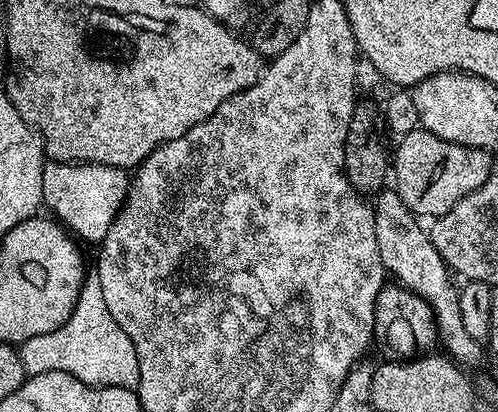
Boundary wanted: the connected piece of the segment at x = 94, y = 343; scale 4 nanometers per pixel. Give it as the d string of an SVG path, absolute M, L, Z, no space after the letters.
M94 271L87 272L76 299L76 307L65 323L56 327L56 331L48 331L21 342L18 354L24 363L24 371L32 377L48 371L64 371L86 385L137 390L140 383L136 347L132 347L132 339L128 339L120 323L116 323L116 319L112 319L108 312L104 291L100 291L100 279Z

